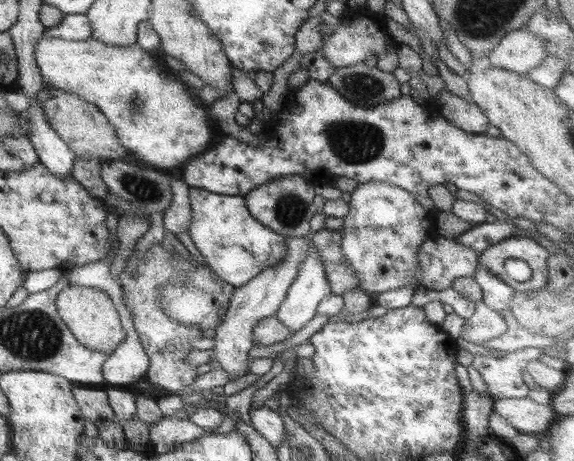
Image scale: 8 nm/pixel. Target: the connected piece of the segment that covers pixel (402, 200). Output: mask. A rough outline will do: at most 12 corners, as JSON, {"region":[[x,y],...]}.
{"region":[[360,183],[341,250],[373,294],[418,281],[433,216],[408,191]]}

